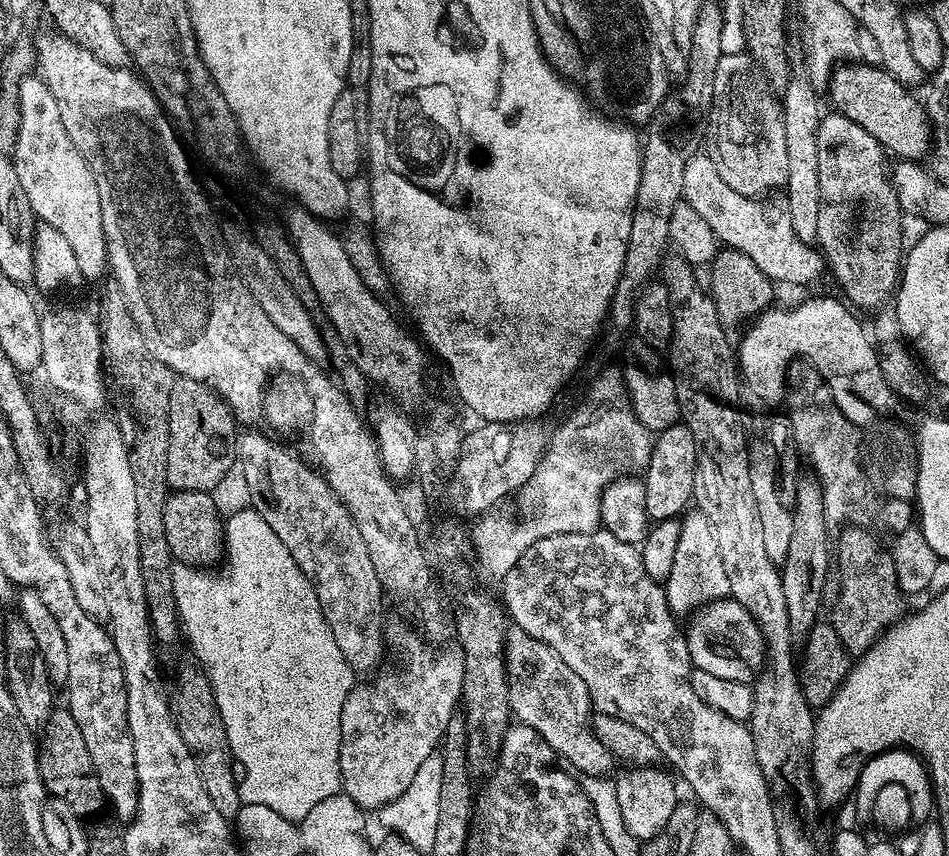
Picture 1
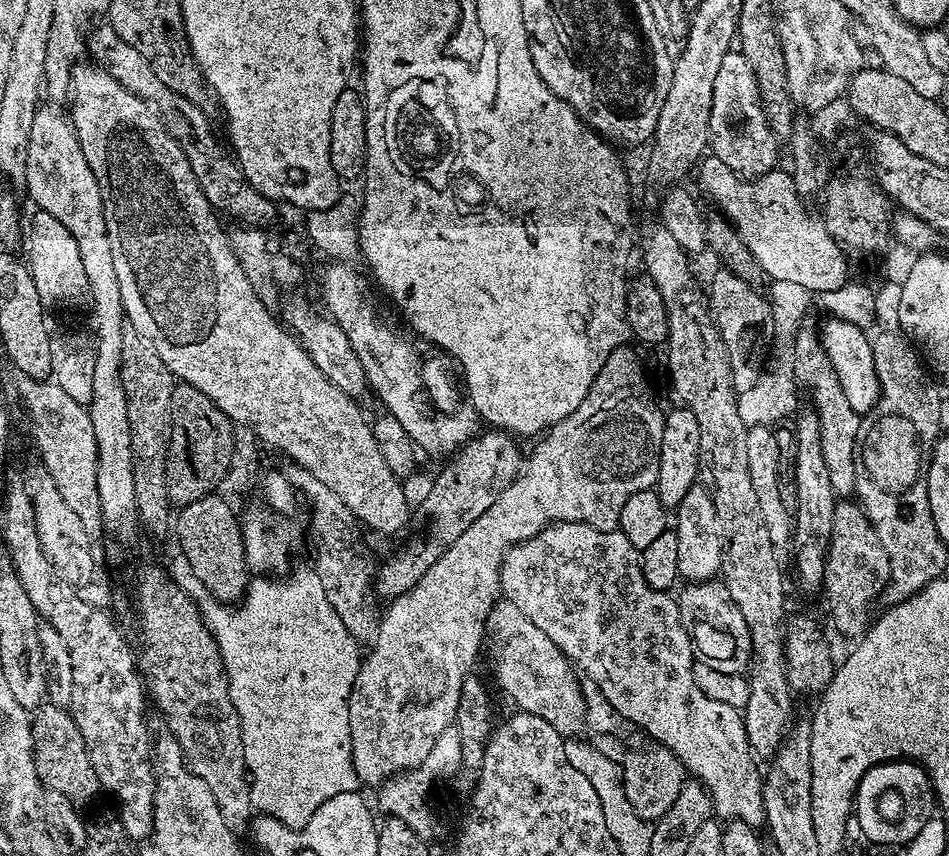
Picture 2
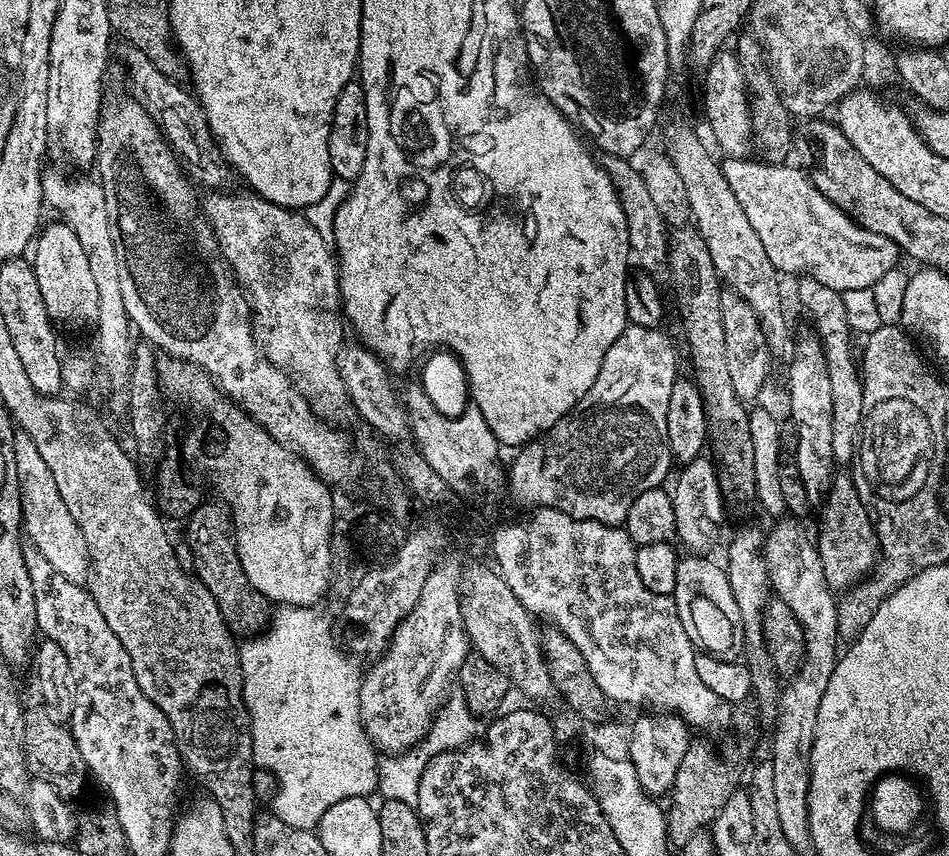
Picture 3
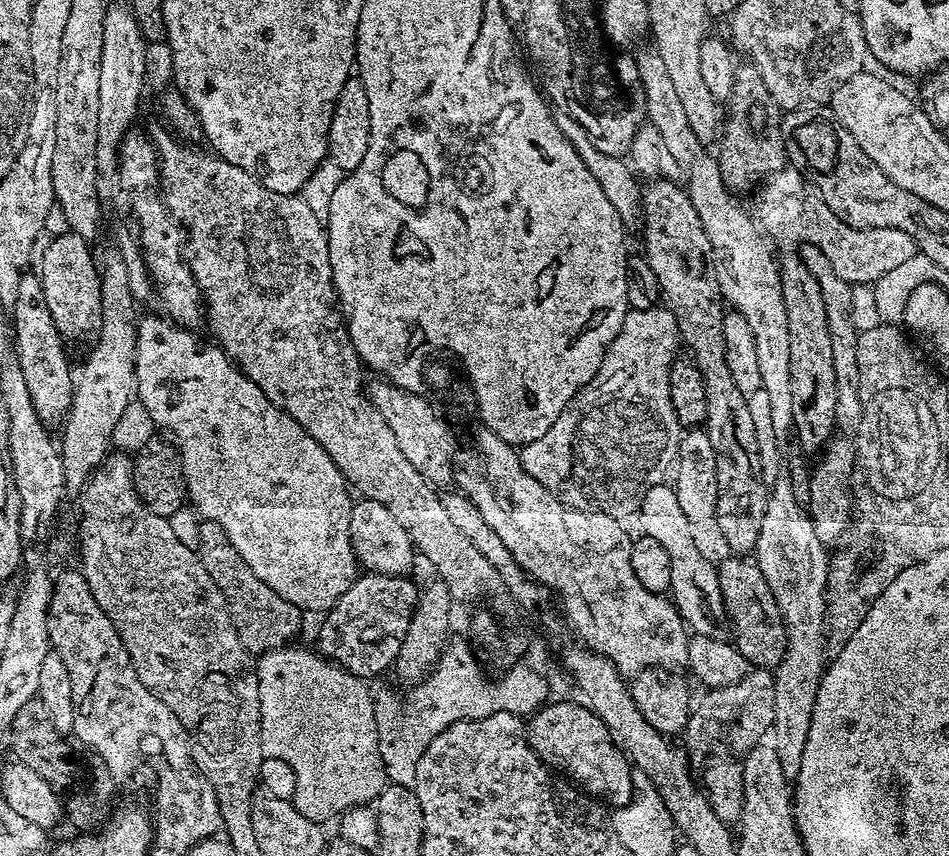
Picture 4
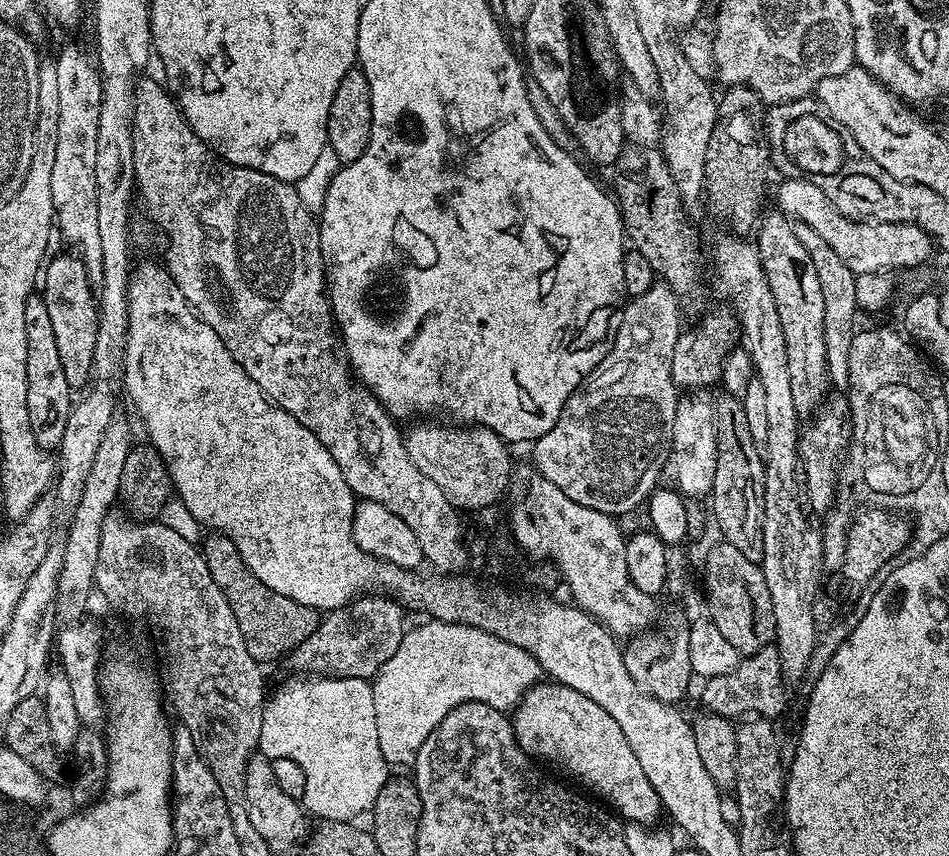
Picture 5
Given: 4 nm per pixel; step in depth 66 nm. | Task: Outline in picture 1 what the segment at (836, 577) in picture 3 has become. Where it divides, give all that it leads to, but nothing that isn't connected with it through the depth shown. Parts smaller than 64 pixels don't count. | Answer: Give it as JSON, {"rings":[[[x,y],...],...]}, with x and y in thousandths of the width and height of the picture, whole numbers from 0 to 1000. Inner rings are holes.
{"rings":[[[894,614],[885,629],[885,638],[879,645],[879,664],[885,667],[885,693],[881,696],[881,711],[877,715],[875,728],[883,745],[887,745],[887,755],[899,768],[905,769],[916,762],[920,752],[940,732],[947,728],[954,718],[953,702],[955,696],[949,692],[946,682],[946,671],[943,668],[943,658],[940,655],[939,644],[927,641],[925,632],[915,623],[909,621],[909,616]]]}

